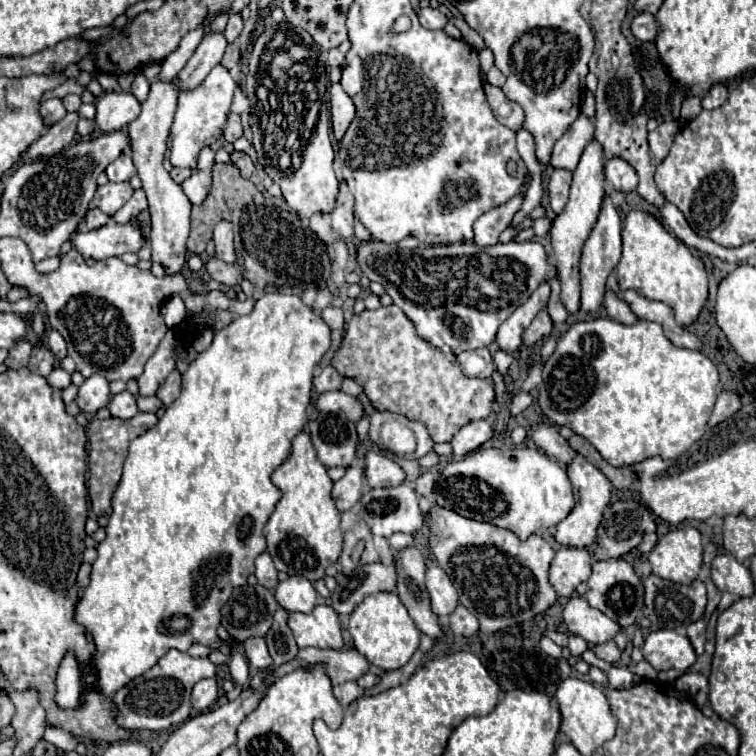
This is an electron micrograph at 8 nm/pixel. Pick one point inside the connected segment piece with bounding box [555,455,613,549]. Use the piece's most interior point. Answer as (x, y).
(579, 529)

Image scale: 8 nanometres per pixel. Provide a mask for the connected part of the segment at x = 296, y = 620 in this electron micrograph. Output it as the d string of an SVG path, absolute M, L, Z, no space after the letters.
M317 605L313 613L289 613L289 627L297 645L317 649L343 649L339 617L329 605Z

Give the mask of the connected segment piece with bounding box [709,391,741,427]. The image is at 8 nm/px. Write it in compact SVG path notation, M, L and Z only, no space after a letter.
M723 391L723 393L717 397L715 409L713 409L711 419L709 419L709 427L715 427L715 425L719 425L721 421L729 419L729 417L731 417L731 415L735 415L739 409L741 409L739 395L737 395L737 393Z

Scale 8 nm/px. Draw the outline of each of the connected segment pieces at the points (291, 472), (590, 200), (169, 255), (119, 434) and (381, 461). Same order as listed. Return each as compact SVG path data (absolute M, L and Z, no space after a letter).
M305 431L293 439L291 457L273 471L271 481L281 491L281 499L265 525L267 551L271 553L277 571L301 575L315 583L325 577L329 565L337 563L343 547L343 533L339 529L341 513L331 497L333 481L329 479L325 465L317 459L311 437Z
M591 141L585 147L585 151L583 151L583 155L579 159L579 165L577 165L577 169L573 173L571 197L569 197L563 213L559 213L553 219L553 225L551 225L551 231L549 231L551 245L553 245L555 267L557 267L557 277L561 281L561 303L565 305L569 315L579 311L579 299L581 299L581 289L579 289L579 257L581 257L581 247L583 247L591 227L595 225L595 219L599 215L599 207L601 207L601 201L603 201L603 195L605 195L605 189L603 189L603 183L605 183L603 163L605 163L605 157L603 157L603 151L601 151L599 143Z
M153 81L151 91L145 103L141 103L141 115L127 125L127 135L131 139L131 159L137 167L137 173L143 181L143 189L149 201L151 213L151 237L149 245L153 249L153 261L161 263L167 275L181 273L187 263L187 237L189 237L189 213L191 203L185 197L179 183L175 183L163 167L163 157L167 149L167 137L173 123L173 113L177 107L177 89L173 83Z
M137 413L133 419L93 419L87 425L87 439L91 445L89 451L89 499L91 499L91 509L95 515L111 515L111 497L113 491L117 489L119 481L121 481L121 471L123 471L123 461L127 457L127 449L131 439L143 435L149 427L153 427L157 423L157 415L155 413Z
M369 451L365 461L365 479L369 487L395 487L405 481L405 471L401 465L381 453Z

